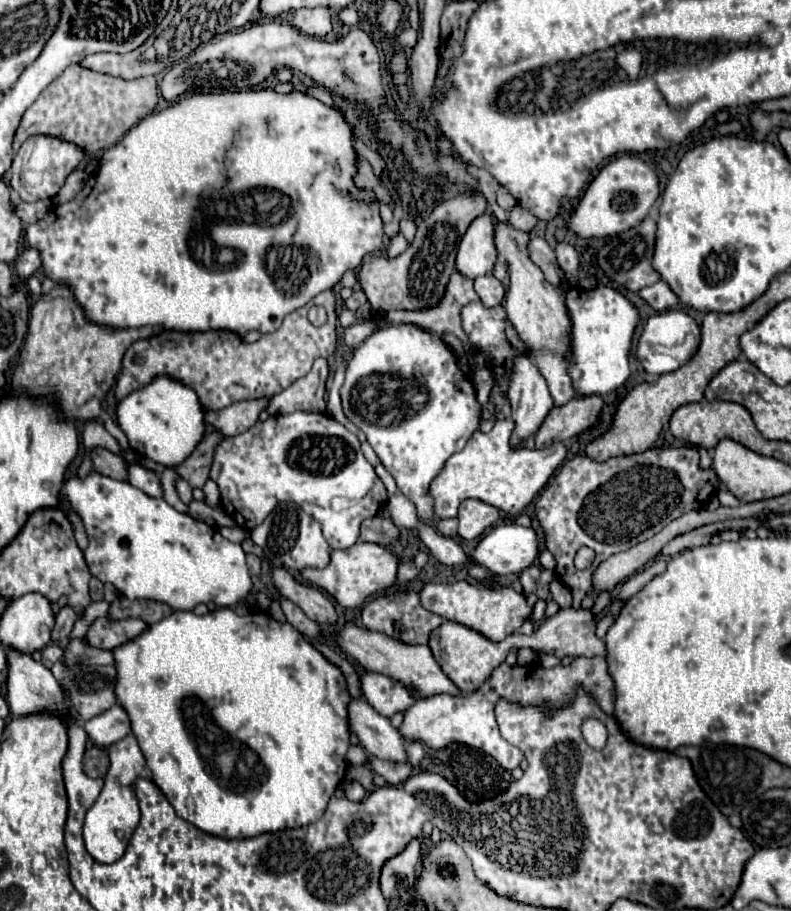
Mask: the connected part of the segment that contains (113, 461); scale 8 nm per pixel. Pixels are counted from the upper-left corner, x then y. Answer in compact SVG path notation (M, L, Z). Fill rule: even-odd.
M96 448L92 452L92 460L94 460L94 470L100 472L100 474L106 474L110 478L116 478L116 480L128 480L128 468L126 468L126 462L112 454L110 450L104 450L104 448Z

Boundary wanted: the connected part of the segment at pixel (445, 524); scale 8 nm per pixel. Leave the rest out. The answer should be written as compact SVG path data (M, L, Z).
M450 518L450 520L440 520L438 522L438 532L442 536L448 536L448 538L458 538L458 520L456 518Z

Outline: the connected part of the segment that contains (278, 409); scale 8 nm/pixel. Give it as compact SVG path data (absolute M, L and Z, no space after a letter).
M318 358L312 366L312 370L296 380L292 386L282 390L280 394L274 394L268 400L266 412L270 416L276 414L290 414L294 410L304 412L326 412L326 378L328 378L328 364L324 358Z

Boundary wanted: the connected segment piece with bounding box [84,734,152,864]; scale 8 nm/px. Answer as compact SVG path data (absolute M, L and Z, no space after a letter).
M128 734L120 742L112 744L108 748L108 758L110 758L110 770L106 774L104 790L102 790L100 798L96 800L96 804L88 810L86 822L84 822L86 848L88 848L90 856L102 864L112 864L114 860L118 860L124 854L128 840L130 840L134 828L138 826L140 808L138 808L134 790L130 788L130 784L136 778L150 778L152 776L134 734Z

